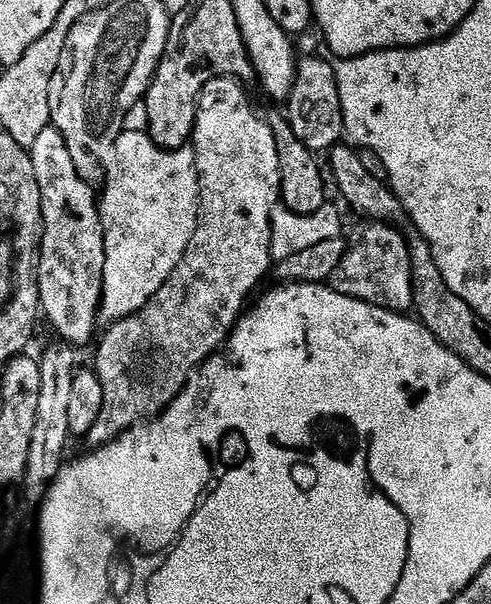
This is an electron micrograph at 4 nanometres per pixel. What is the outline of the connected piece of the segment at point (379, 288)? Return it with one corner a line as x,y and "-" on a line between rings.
370,221
365,226
358,244
346,250
340,265
336,265
330,274
328,286
344,297
364,301
373,307
399,313
409,312
414,306
414,290
410,250
405,234
389,223

